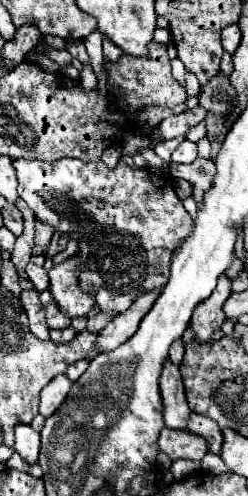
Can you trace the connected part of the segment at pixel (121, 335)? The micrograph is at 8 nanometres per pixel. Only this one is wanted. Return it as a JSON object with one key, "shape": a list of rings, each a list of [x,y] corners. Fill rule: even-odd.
{"shape":[[[161,290],[145,292],[143,296],[139,296],[139,300],[135,300],[135,304],[131,304],[131,308],[127,308],[127,312],[115,316],[97,336],[97,344],[101,346],[101,350],[107,352],[107,350],[121,346],[123,342],[127,342],[137,332],[139,322],[151,310],[151,306],[155,304],[159,294],[161,294]]]}

